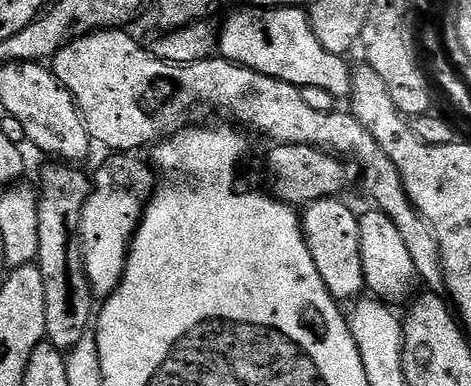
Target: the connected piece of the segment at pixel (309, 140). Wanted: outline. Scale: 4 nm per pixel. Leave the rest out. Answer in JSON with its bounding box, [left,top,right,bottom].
[49,28,444,294]

